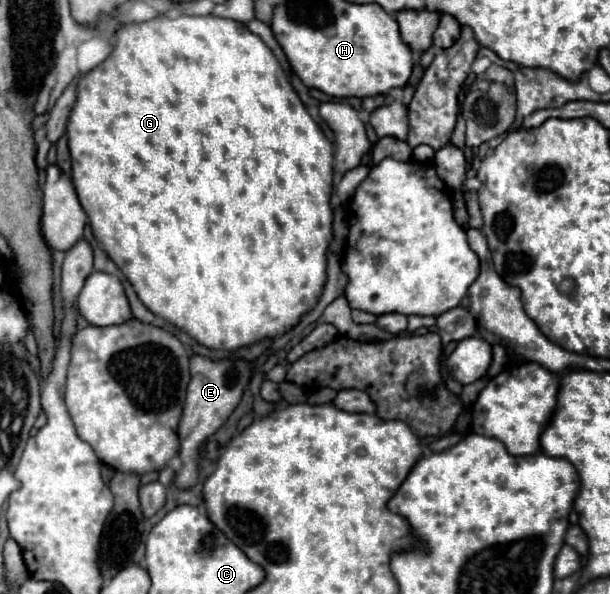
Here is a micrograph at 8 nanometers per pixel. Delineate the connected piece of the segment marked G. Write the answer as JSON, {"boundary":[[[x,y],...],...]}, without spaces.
{"boundary":[[[158,16],[142,24],[122,26],[114,52],[78,82],[78,98],[66,132],[72,156],[72,182],[90,218],[92,232],[150,312],[206,348],[234,352],[266,338],[282,336],[318,304],[328,280],[326,252],[332,242],[330,194],[334,192],[334,148],[300,102],[272,50],[242,22],[218,16]]]}

